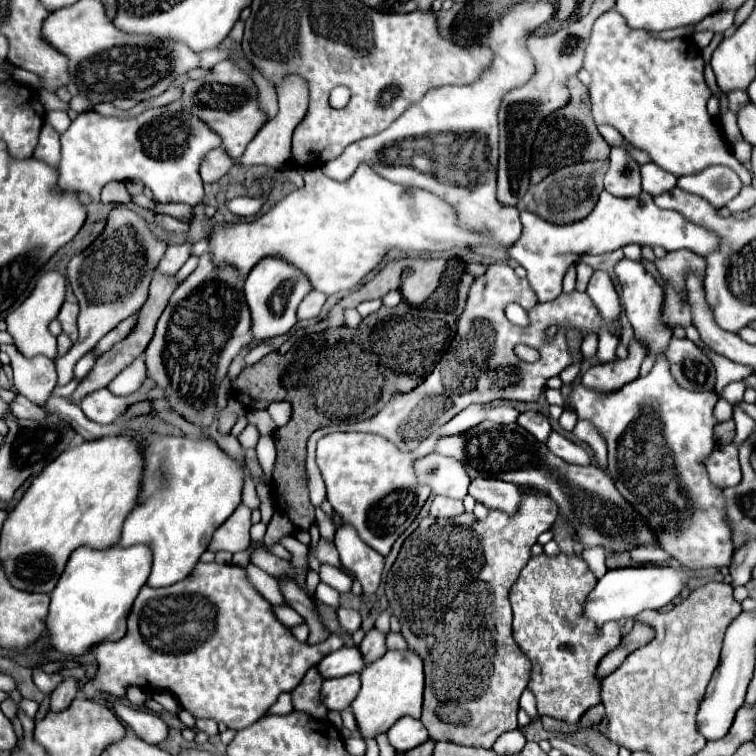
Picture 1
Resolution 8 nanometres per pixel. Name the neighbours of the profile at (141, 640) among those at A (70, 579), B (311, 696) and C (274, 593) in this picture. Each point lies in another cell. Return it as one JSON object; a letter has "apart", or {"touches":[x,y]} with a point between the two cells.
{"A":{"touches":[125,623]},"B":{"touches":[303,677]},"C":{"touches":[256,588]}}

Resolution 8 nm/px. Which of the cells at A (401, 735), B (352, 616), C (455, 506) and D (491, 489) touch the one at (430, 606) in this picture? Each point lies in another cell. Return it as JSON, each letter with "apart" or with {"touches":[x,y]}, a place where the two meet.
{"A":{"touches":[425,728]},"B":"apart","C":{"touches":[446,517]},"D":{"touches":[504,511]}}

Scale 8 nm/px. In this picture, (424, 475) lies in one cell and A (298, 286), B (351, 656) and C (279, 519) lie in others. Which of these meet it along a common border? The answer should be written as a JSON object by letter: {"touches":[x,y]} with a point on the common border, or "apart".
{"A":"apart","B":"apart","C":"apart"}

